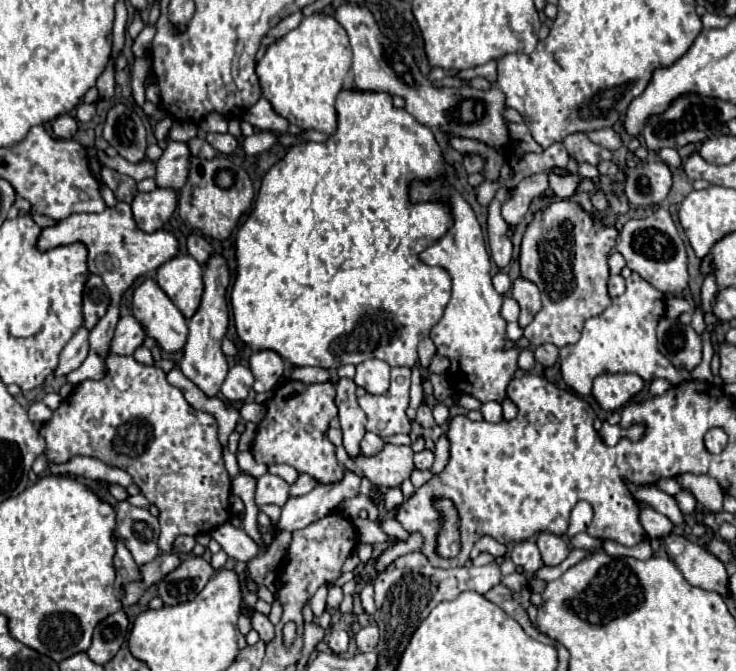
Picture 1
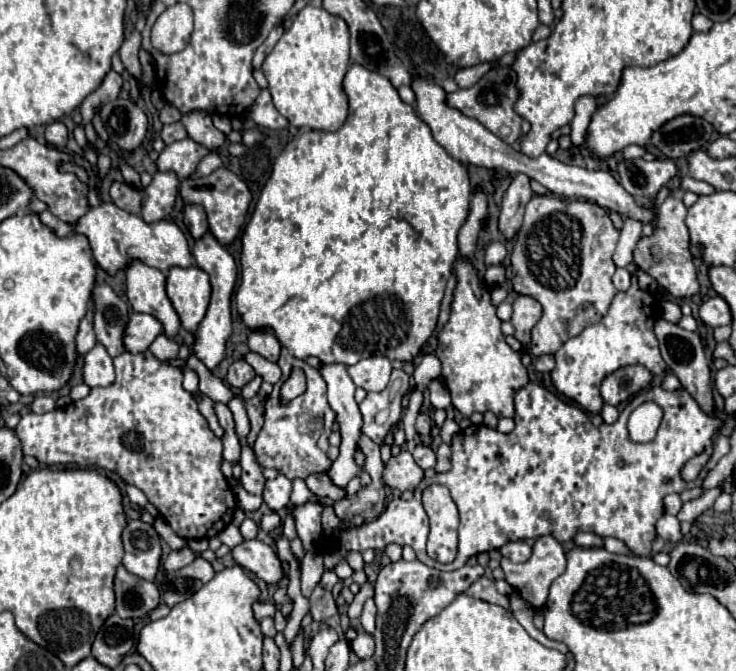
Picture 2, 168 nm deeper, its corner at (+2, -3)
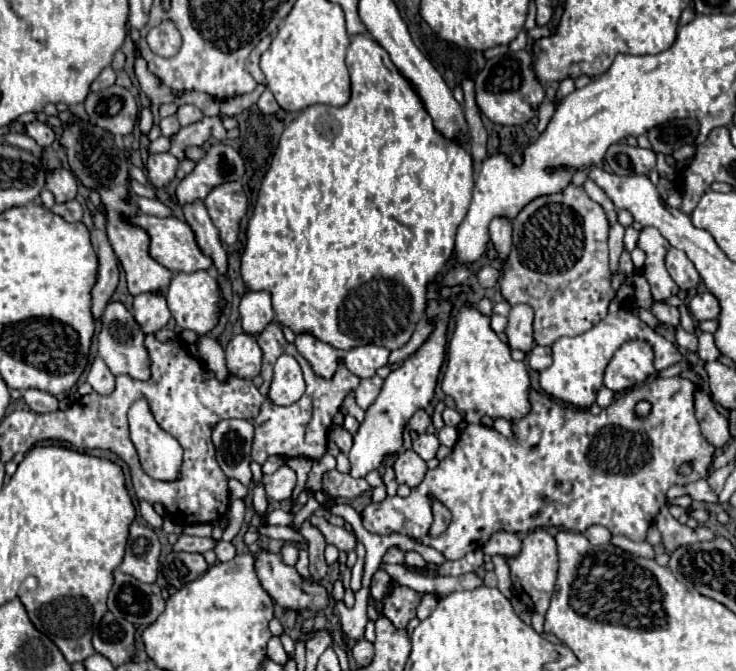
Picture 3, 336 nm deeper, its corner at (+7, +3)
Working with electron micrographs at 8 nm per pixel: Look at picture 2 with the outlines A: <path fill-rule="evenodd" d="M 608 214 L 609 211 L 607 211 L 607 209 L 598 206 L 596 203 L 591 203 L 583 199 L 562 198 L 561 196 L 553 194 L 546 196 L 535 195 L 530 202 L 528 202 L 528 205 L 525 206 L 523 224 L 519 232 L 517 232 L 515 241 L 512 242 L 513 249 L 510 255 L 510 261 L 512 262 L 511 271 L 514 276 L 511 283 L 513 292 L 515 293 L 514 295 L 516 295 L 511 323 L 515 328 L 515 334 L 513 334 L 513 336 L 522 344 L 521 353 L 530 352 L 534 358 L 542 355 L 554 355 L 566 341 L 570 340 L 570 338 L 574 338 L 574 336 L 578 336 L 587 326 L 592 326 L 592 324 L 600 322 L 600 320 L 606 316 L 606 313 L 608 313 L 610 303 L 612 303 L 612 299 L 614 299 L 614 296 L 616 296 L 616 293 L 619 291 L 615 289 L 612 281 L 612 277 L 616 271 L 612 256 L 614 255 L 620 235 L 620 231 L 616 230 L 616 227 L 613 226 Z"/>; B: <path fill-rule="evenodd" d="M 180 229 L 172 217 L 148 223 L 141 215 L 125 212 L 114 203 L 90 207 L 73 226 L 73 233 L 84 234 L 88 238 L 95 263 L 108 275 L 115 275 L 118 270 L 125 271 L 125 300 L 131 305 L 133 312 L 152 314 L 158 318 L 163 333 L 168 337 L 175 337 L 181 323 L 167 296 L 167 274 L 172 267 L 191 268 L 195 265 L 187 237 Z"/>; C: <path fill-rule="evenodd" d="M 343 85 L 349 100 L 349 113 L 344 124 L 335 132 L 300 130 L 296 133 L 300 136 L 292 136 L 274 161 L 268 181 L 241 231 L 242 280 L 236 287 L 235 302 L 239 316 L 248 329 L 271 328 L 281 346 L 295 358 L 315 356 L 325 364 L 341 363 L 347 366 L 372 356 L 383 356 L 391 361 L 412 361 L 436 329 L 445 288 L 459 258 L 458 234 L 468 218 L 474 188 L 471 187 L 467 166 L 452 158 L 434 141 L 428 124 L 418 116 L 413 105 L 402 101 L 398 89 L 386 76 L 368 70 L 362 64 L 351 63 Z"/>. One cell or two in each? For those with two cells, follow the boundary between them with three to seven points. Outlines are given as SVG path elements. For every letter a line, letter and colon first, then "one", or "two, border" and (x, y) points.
A: two, border (516, 296), (518, 294), (529, 295), (542, 308), (541, 316), (530, 331), (529, 351)
B: two, border (125, 270), (125, 266), (132, 259), (137, 258), (147, 265), (159, 269), (166, 275)
C: one

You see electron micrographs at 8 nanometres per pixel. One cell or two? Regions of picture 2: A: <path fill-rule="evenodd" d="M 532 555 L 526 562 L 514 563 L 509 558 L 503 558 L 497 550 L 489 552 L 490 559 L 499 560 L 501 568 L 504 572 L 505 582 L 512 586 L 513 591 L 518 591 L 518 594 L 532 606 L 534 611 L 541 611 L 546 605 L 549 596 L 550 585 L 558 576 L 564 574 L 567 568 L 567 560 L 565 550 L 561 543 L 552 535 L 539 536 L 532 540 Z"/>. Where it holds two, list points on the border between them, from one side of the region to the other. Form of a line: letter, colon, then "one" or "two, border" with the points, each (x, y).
A: one

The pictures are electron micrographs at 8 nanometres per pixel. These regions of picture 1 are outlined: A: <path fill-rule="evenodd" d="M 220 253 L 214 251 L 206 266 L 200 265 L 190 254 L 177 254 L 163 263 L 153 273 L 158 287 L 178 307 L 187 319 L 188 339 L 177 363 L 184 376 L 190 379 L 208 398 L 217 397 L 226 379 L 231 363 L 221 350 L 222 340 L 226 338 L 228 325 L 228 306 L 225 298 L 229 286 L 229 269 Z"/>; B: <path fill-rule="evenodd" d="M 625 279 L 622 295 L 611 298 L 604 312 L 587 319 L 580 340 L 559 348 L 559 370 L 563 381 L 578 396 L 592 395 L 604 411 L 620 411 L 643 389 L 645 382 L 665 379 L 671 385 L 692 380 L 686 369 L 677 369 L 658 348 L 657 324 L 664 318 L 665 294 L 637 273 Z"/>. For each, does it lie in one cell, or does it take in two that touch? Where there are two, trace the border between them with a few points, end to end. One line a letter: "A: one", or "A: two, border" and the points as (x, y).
A: two, border (203, 266), (203, 289), (199, 305), (193, 315), (187, 320)
B: two, border (645, 381), (635, 373), (603, 372), (593, 380), (591, 394)

